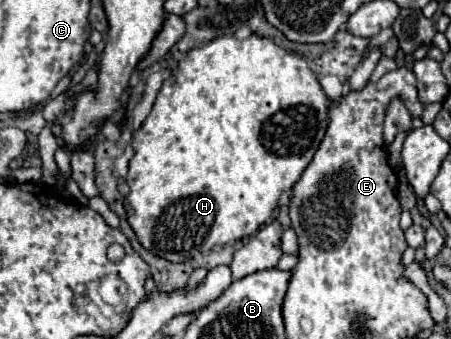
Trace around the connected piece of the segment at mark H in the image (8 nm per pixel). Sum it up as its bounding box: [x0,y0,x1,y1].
[125,34,329,262]

